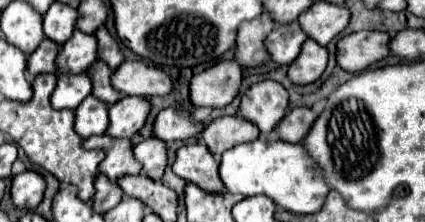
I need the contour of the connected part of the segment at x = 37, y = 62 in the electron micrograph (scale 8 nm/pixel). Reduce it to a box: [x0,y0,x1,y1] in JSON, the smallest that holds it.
[28,40,60,76]

